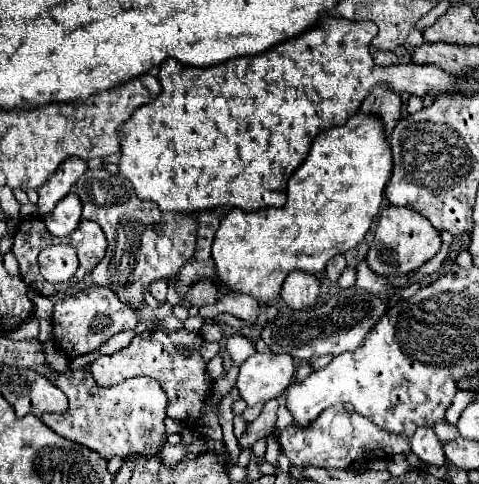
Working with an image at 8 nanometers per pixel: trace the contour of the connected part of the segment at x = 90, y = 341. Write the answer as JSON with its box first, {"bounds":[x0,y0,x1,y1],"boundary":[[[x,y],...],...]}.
{"bounds":[53,285,137,357],"boundary":[[[93,285],[75,295],[69,295],[57,301],[53,311],[53,339],[57,347],[69,357],[91,353],[99,349],[115,333],[135,329],[135,325],[137,325],[137,311],[121,303],[109,287]]]}

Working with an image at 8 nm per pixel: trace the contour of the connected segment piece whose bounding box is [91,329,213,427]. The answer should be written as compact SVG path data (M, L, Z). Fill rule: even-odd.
M159 329L153 331L149 339L141 339L137 335L125 349L113 355L101 355L91 363L91 373L99 385L107 385L107 387L141 375L157 379L169 397L169 405L167 405L169 419L195 427L197 421L203 417L213 393L213 379L207 375L207 365L199 353L203 343L205 339L201 337L201 333L189 333L185 329L181 331ZM177 343L191 349L191 357L183 357L175 347Z

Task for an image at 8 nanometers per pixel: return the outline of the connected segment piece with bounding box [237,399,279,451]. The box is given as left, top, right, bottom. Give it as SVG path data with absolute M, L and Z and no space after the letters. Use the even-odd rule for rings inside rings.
M275 399L267 401L267 403L265 403L265 407L263 407L263 413L261 413L255 421L247 423L245 433L237 439L237 443L239 443L239 449L241 449L241 451L243 451L243 449L251 449L251 447L253 447L253 443L255 443L257 439L267 437L269 433L273 433L275 419L277 419L277 407L279 407L279 403L277 403Z

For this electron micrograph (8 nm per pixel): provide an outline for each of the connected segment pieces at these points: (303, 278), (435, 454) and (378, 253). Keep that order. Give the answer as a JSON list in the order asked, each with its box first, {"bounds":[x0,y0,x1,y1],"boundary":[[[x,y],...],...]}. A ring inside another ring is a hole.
[{"bounds":[281,271,319,309],"boundary":[[[293,271],[287,275],[283,287],[281,287],[281,299],[291,309],[307,309],[315,303],[319,295],[319,279],[311,273]]]},{"bounds":[411,427,445,467],"boundary":[[[419,427],[411,437],[411,451],[429,465],[443,467],[445,465],[445,453],[443,445],[439,443],[433,427]]]},{"bounds":[365,207,441,275],"boundary":[[[387,207],[379,215],[379,223],[375,229],[373,245],[369,245],[365,261],[375,275],[409,275],[417,271],[425,261],[429,261],[441,249],[441,237],[423,215],[411,211],[409,207]]]}]

